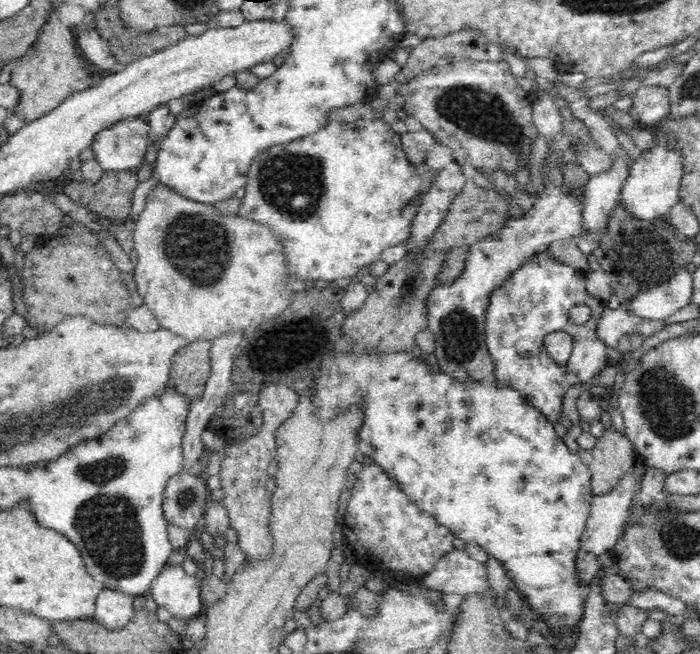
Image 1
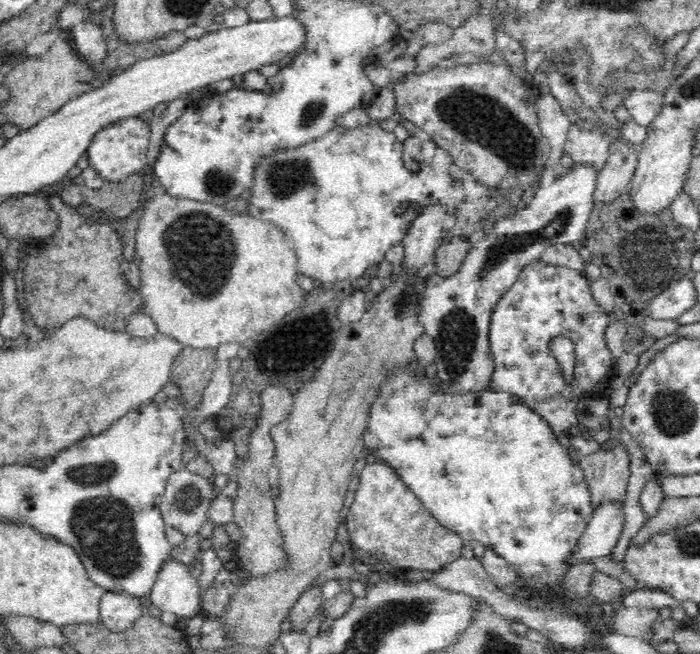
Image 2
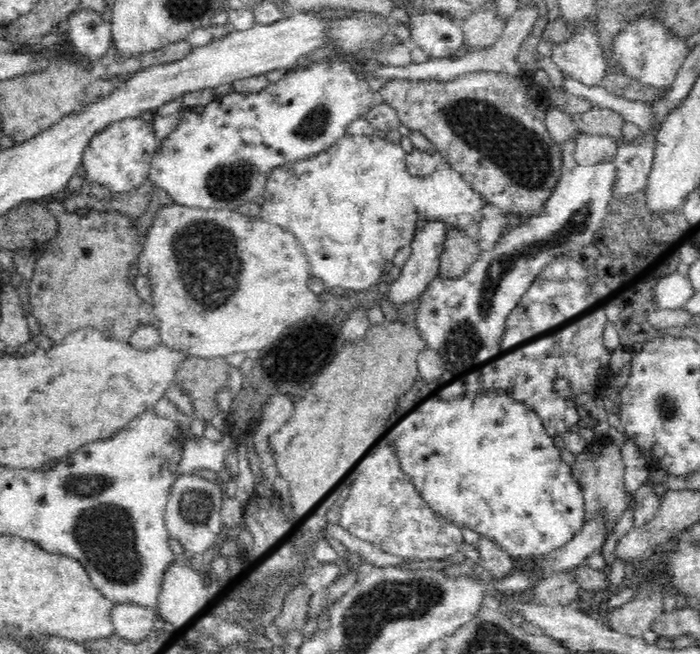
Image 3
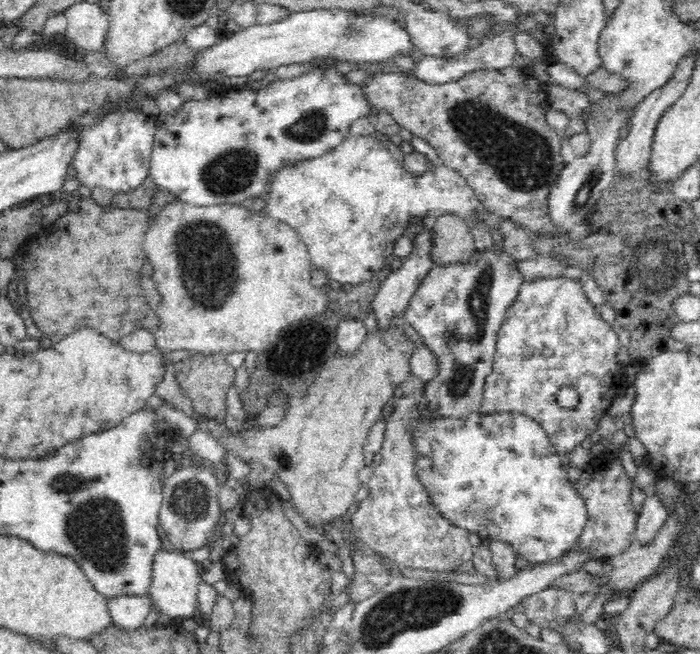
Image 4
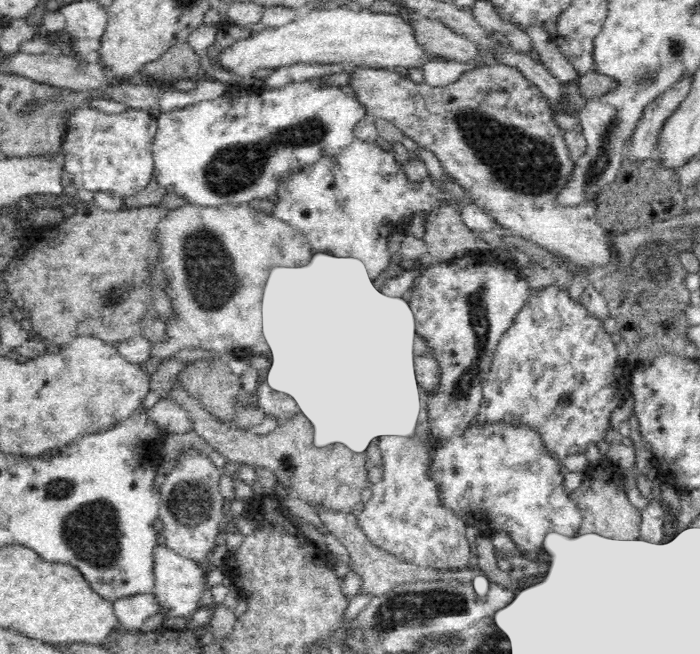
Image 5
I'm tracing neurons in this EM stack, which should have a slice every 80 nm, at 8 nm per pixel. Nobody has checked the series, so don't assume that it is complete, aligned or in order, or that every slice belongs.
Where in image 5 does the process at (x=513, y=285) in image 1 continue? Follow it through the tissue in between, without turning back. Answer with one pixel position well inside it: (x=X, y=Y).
(x=554, y=349)

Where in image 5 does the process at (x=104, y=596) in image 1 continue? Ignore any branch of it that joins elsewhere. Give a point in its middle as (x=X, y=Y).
(x=132, y=612)

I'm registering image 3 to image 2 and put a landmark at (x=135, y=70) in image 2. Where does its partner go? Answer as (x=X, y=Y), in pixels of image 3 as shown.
(x=137, y=73)

